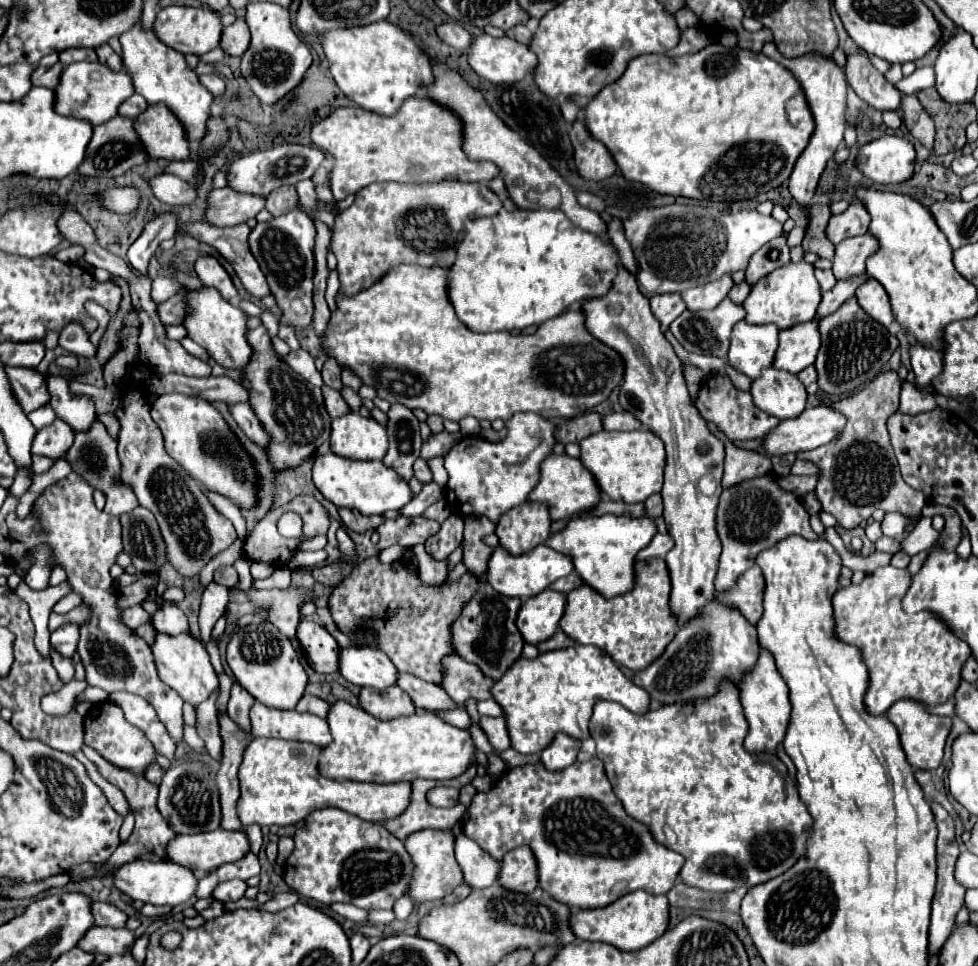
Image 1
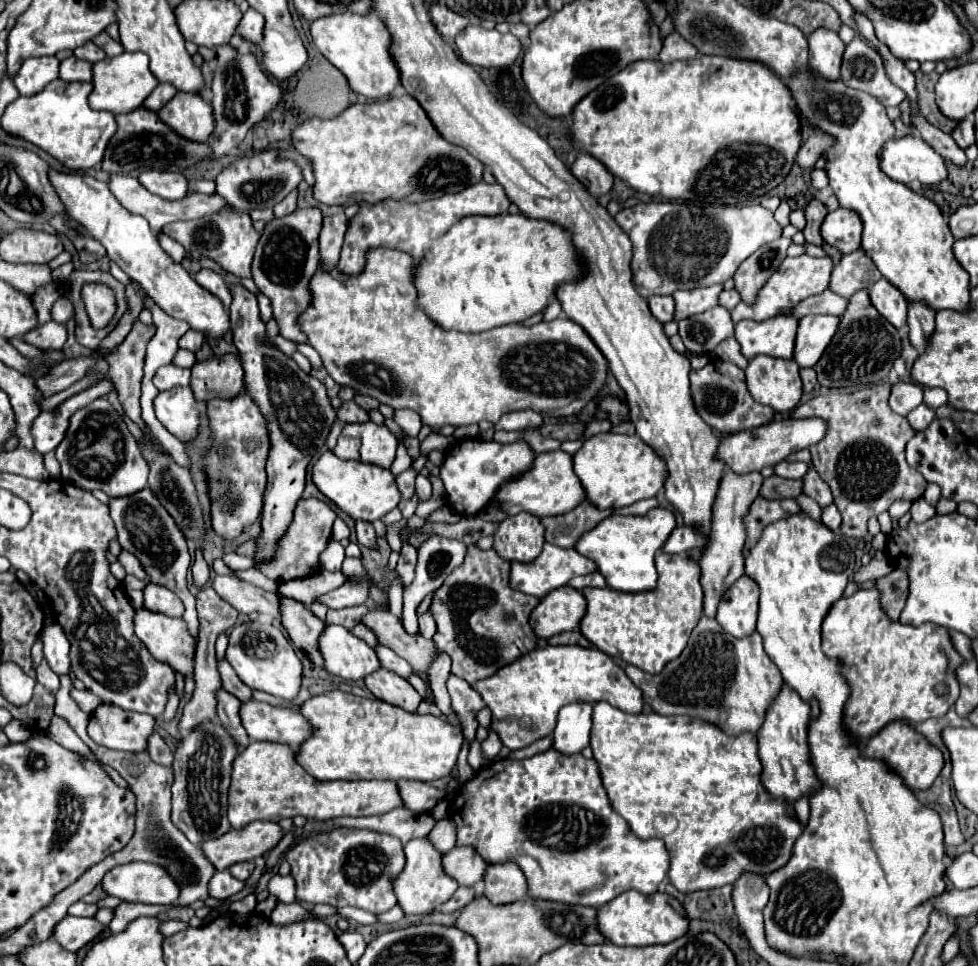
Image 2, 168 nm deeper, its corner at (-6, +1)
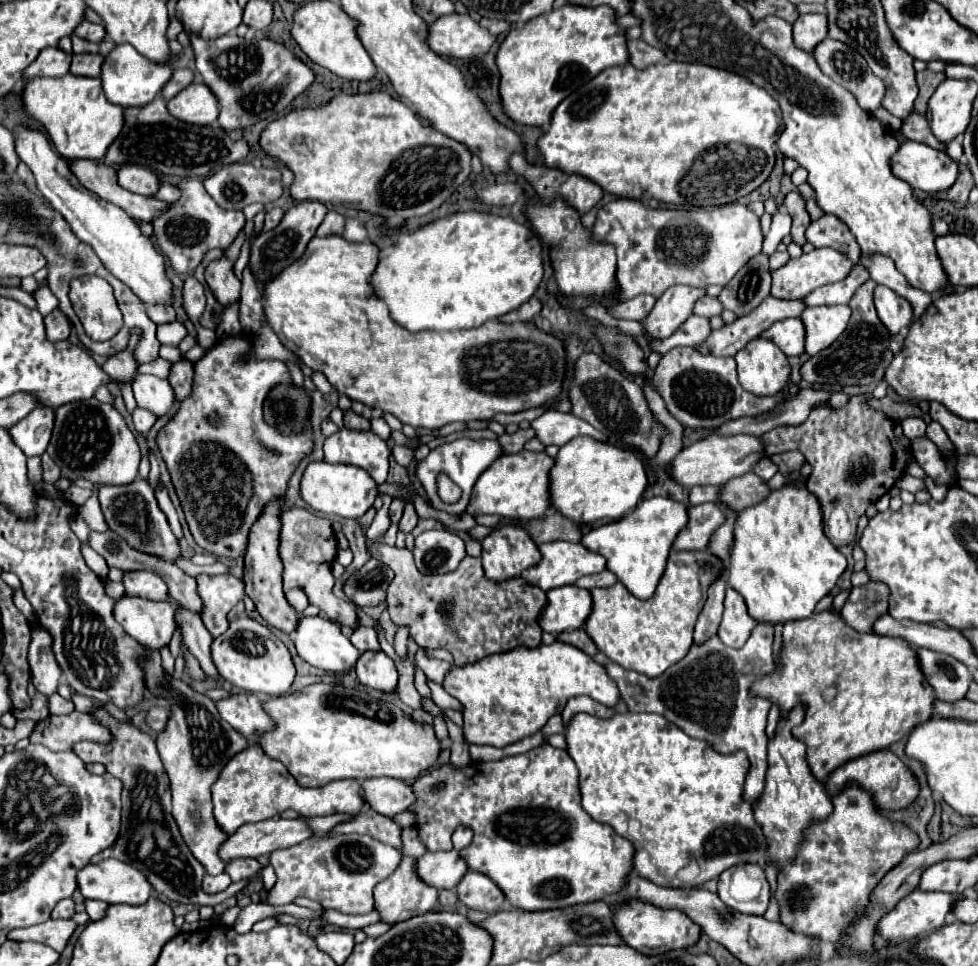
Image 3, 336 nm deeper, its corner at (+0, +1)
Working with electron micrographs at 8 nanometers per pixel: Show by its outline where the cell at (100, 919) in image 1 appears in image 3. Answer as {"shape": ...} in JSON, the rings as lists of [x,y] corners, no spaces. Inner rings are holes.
{"shape":[[[61,899],[61,903],[57,903],[57,907],[53,909],[53,913],[51,913],[51,917],[53,919],[71,919],[73,917],[73,913],[75,913],[75,903],[73,903],[73,899]]]}

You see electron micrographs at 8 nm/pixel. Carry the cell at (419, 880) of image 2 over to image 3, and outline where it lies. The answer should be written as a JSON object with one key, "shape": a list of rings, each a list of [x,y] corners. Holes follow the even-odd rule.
{"shape":[[[403,855],[399,867],[385,881],[375,885],[375,909],[379,911],[381,921],[393,925],[403,919],[431,911],[433,905],[437,903],[437,895],[439,895],[439,891],[435,887],[423,883],[421,877],[417,875],[417,859]]]}

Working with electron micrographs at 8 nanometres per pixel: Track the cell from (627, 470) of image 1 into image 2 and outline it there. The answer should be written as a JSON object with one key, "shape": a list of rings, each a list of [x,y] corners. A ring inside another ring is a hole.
{"shape":[[[597,433],[583,441],[583,447],[573,455],[573,467],[585,489],[585,501],[599,509],[621,509],[635,501],[655,497],[667,477],[665,463],[637,435]]]}

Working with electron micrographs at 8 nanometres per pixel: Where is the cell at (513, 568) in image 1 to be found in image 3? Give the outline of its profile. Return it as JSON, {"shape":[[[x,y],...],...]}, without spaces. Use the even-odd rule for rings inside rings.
{"shape":[[[551,541],[543,543],[539,549],[541,561],[523,571],[521,577],[543,591],[571,585],[583,575],[593,575],[605,569],[605,559],[587,551],[581,543]]]}

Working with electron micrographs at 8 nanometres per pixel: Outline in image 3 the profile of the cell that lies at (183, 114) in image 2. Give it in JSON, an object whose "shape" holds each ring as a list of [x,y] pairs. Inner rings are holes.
{"shape":[[[191,83],[189,87],[185,87],[185,91],[175,95],[167,103],[167,109],[179,121],[201,127],[213,125],[219,115],[217,99],[205,83]]]}

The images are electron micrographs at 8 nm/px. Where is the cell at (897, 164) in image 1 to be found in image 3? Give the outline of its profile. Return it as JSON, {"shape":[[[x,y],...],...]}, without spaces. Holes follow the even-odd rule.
{"shape":[[[907,139],[907,141],[903,141],[899,145],[895,155],[891,157],[891,173],[897,179],[907,181],[913,189],[937,193],[937,191],[945,191],[947,187],[951,187],[955,183],[955,179],[957,179],[957,163],[945,151],[935,151],[925,143],[917,143],[917,141]]]}

